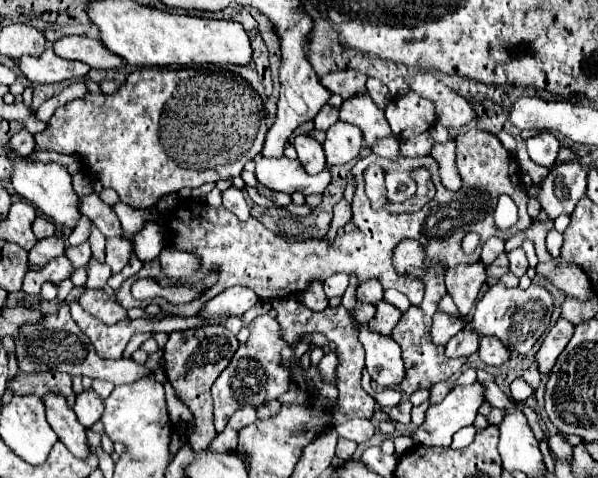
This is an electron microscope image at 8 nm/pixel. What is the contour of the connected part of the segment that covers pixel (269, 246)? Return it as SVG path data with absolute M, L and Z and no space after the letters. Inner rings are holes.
M471 129L471 131L467 131L467 133L461 133L461 135L455 139L455 143L457 143L457 169L459 169L459 175L461 175L461 179L463 179L463 189L461 189L459 193L449 193L449 191L441 185L439 175L437 175L437 161L435 161L433 157L409 158L401 156L399 161L393 163L393 161L389 159L377 157L371 153L371 155L359 159L359 161L355 163L355 167L351 169L351 175L353 175L353 181L355 181L352 212L353 218L357 218L357 223L355 223L355 229L353 229L351 233L345 233L345 235L337 237L333 243L329 243L327 239L309 239L309 241L301 241L301 243L287 243L283 237L279 237L279 235L275 235L273 231L269 231L269 229L267 229L263 223L259 223L257 219L251 217L249 221L243 223L243 221L239 221L231 211L227 211L225 207L209 207L209 205L203 203L203 207L201 207L199 211L195 211L195 213L199 213L199 217L193 217L193 211L189 211L187 207L179 207L179 209L177 209L177 215L179 215L179 217L173 217L171 223L169 223L169 229L173 231L175 247L193 251L193 253L197 253L197 255L201 257L201 267L195 274L195 277L203 279L208 275L211 269L217 269L217 275L219 275L217 283L215 283L213 287L209 287L207 291L203 291L201 297L193 299L191 303L185 303L185 305L171 305L171 303L169 303L167 299L163 299L163 297L153 299L153 301L137 301L137 299L133 299L129 287L131 287L131 283L139 277L139 275L135 275L135 277L127 279L127 281L121 285L121 289L117 291L119 303L121 303L125 309L133 309L133 307L145 309L149 303L157 303L157 305L163 309L163 313L173 313L173 315L191 317L191 315L195 315L195 313L203 307L205 301L209 301L211 297L219 295L221 291L225 291L227 287L233 287L233 285L249 287L249 289L253 289L253 291L257 293L259 299L271 301L271 299L281 299L281 297L289 297L289 295L293 295L293 293L297 293L297 291L303 291L303 289L307 289L307 287L311 285L311 281L315 281L315 279L325 281L327 277L331 277L331 275L335 275L335 273L347 273L347 275L355 275L355 277L357 277L357 285L361 285L361 283L365 283L365 281L369 281L369 279L373 279L373 277L375 277L375 279L381 279L383 289L397 289L397 291L401 291L403 295L407 295L409 301L411 301L413 305L419 305L419 303L423 301L423 283L421 283L419 279L413 279L413 277L399 277L399 275L393 271L393 265L391 265L391 251L393 251L393 247L395 247L403 237L419 239L423 245L427 245L424 246L427 251L427 257L429 257L433 263L443 263L444 269L447 271L449 267L453 267L453 265L457 265L457 263L477 263L477 261L481 259L481 247L479 247L473 255L463 255L463 251L461 251L461 239L463 239L463 235L465 235L467 231L477 231L477 233L481 235L481 243L485 243L485 241L487 241L489 237L493 237L493 235L497 235L497 237L501 237L503 241L507 241L507 239L511 239L513 235L517 235L517 233L529 229L531 223L533 223L533 219L527 215L527 199L529 199L529 197L527 197L527 193L523 191L523 187L521 187L519 165L515 163L515 157L513 157L509 151L505 151L505 147L499 143L499 139L497 139L493 133L479 131L479 129ZM375 157L379 160L379 165L386 174L385 185L389 202L404 202L415 194L416 183L412 179L411 173L419 169L419 167L425 167L425 169L429 169L429 173L431 173L431 181L433 181L433 185L435 185L435 189L437 189L433 201L429 201L419 213L389 215L387 211L375 211L374 221L374 213L367 213L367 207L371 207L371 205L369 205L369 199L367 199L365 193L363 193L363 171L365 171L367 165L375 163ZM402 184L406 186L405 191L397 191L397 187ZM501 193L509 195L509 197L517 203L517 207L519 207L519 221L517 221L515 227L509 229L509 231L499 231L499 229L495 229L493 217L491 217L491 215L493 215L493 207L495 207L495 197L499 197Z

